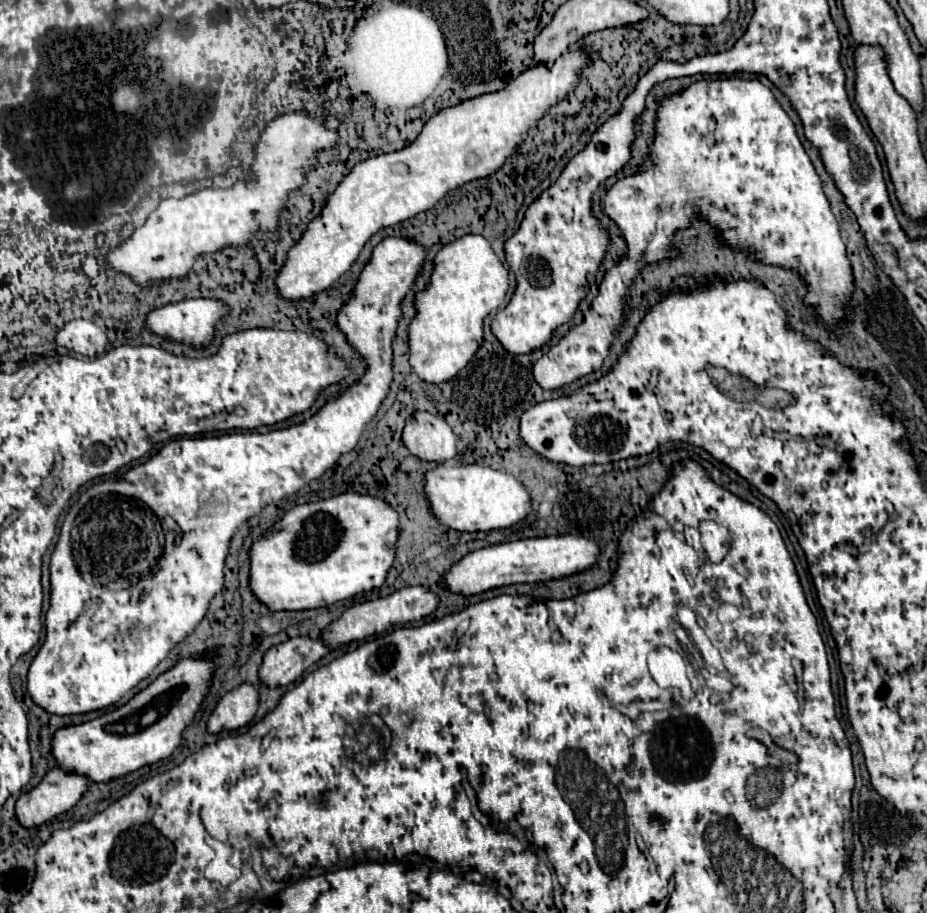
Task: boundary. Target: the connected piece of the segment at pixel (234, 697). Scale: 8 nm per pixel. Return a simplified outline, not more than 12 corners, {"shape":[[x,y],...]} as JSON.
{"shape":[[250,683],[228,691],[206,721],[208,733],[248,725],[258,709]]}

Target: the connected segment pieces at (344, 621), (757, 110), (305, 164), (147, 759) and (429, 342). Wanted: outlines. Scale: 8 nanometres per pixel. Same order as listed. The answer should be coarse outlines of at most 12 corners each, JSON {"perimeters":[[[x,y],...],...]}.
{"perimeters":[[[424,587],[364,601],[320,633],[338,649],[392,625],[418,621],[438,607]],[[758,79],[664,97],[604,193],[626,255],[556,345],[542,389],[600,369],[644,263],[702,211],[848,315],[838,221]],[[276,117],[232,189],[164,199],[108,253],[136,283],[274,231],[338,119]],[[210,655],[126,705],[56,729],[66,773],[102,783],[170,757],[198,711]],[[482,235],[444,245],[408,325],[410,365],[452,379],[508,269]]]}

